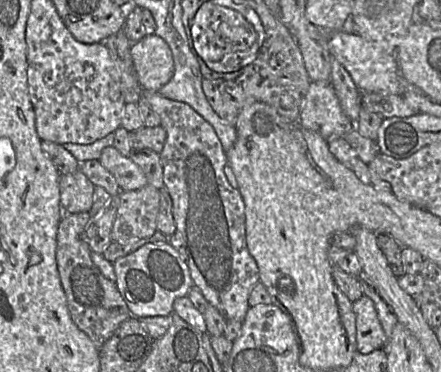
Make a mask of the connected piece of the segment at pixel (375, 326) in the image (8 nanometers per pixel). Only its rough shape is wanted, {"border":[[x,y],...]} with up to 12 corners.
{"border":[[353,302],[357,351],[368,354],[388,341],[374,302]]}

